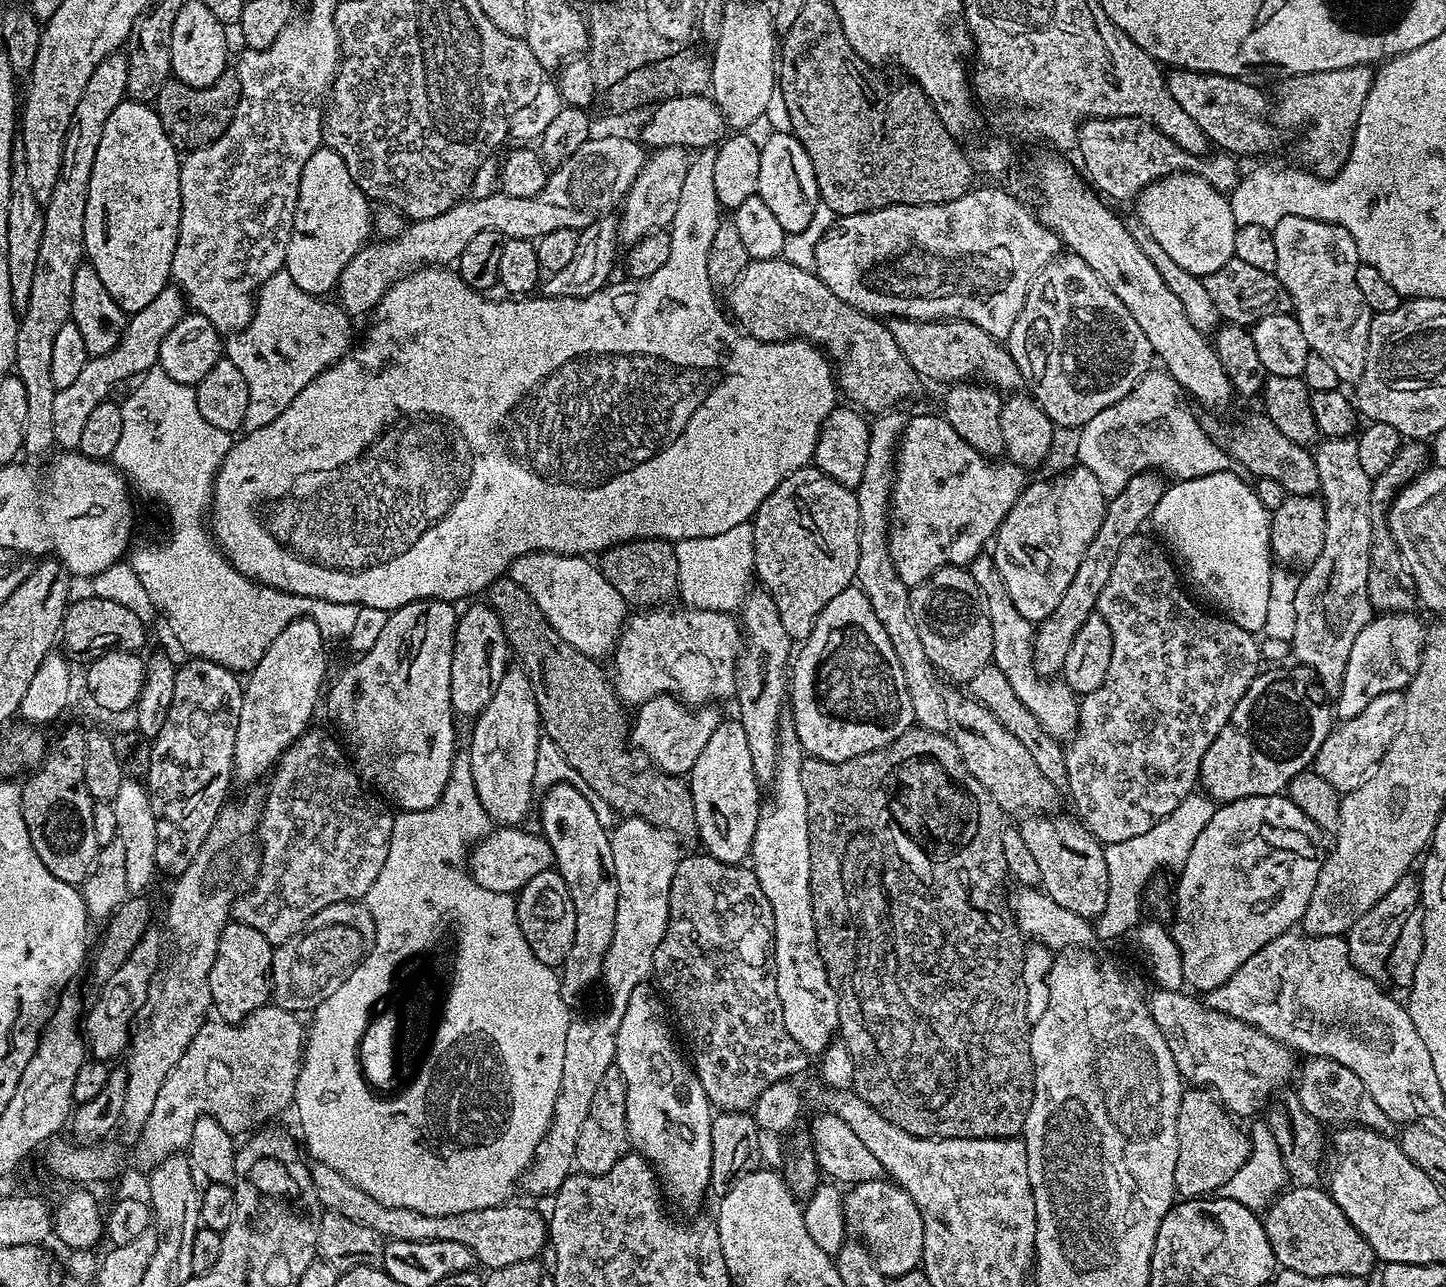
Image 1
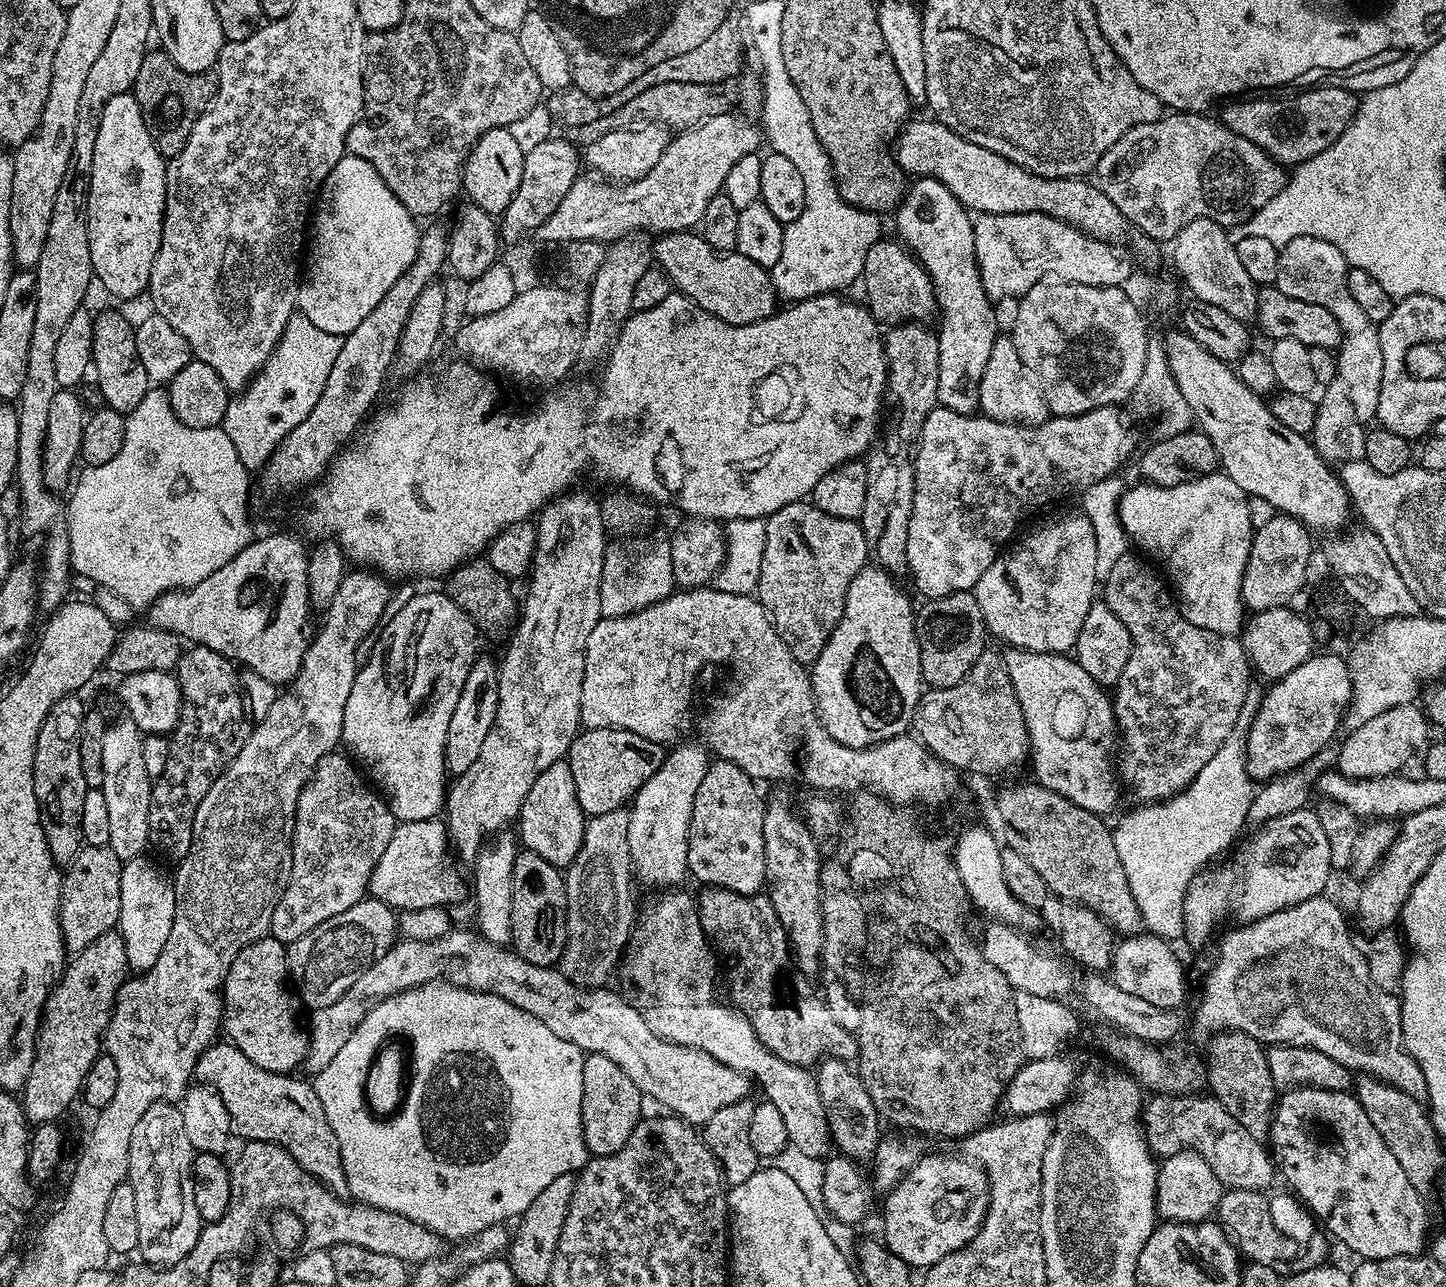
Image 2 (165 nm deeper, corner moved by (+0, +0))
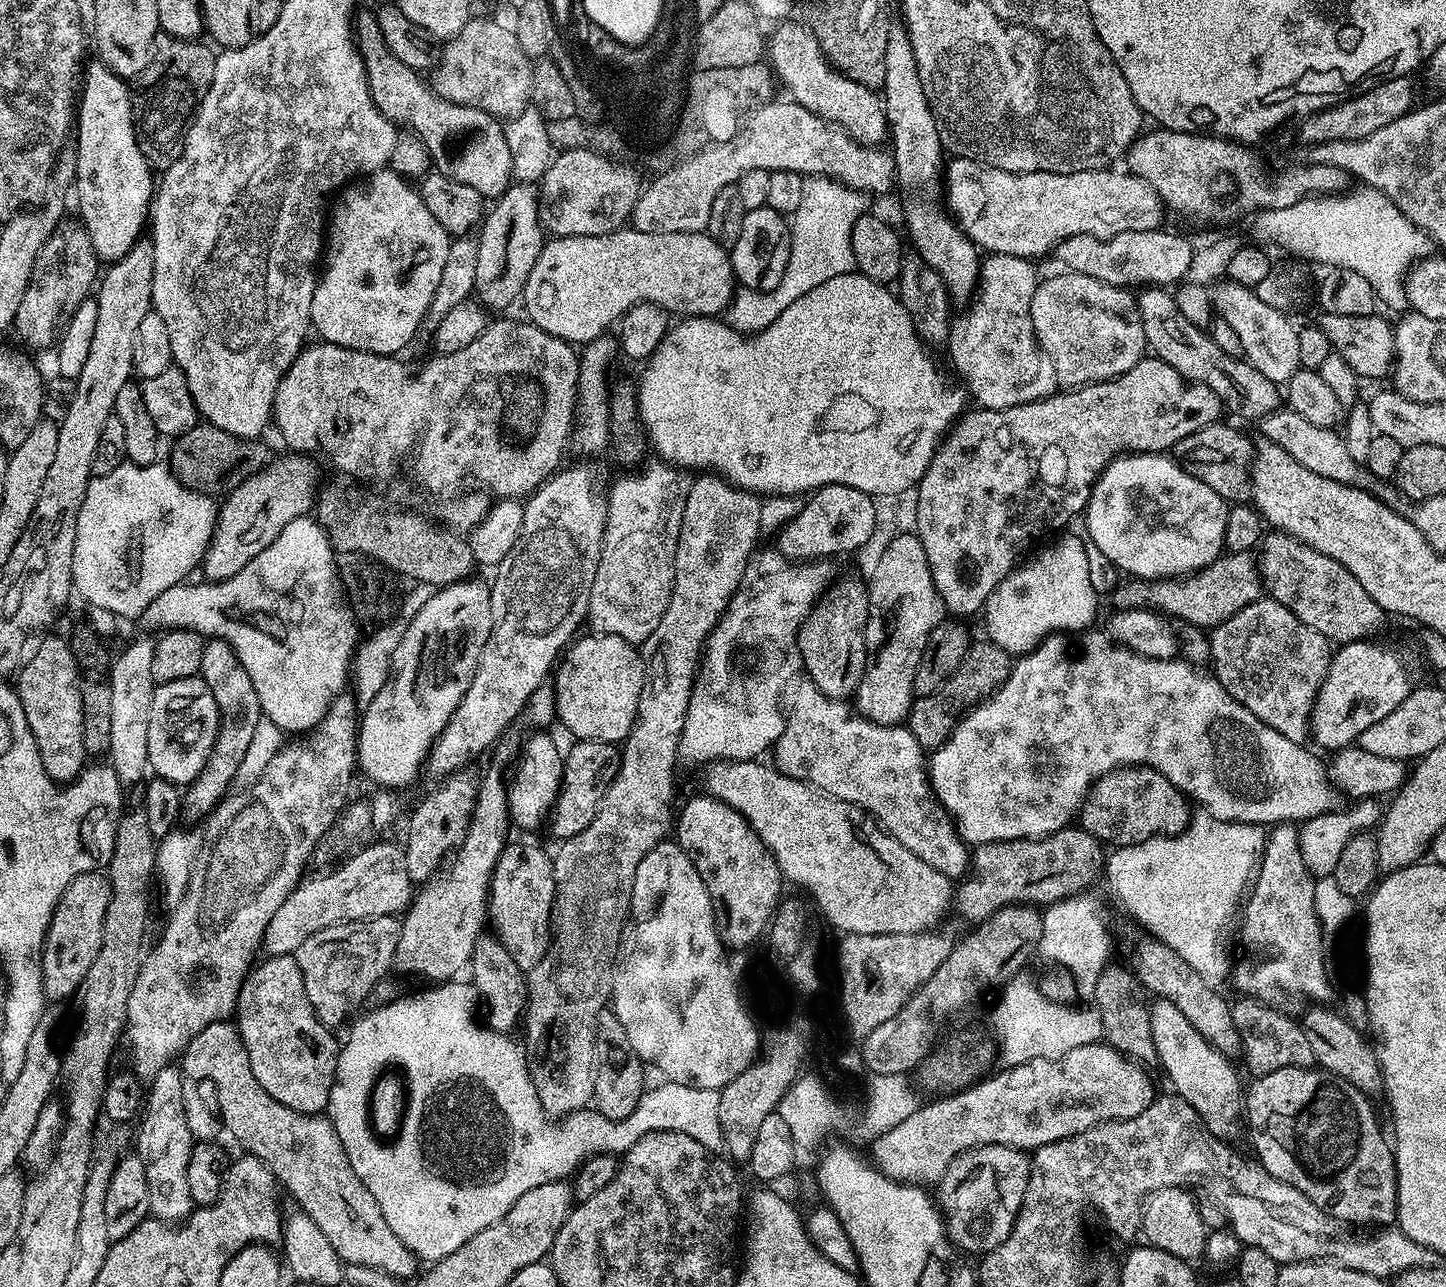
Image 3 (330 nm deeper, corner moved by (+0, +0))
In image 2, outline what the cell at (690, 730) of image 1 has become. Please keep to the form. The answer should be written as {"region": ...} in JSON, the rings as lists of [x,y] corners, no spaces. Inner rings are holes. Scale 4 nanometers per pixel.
{"region":[[[590,728],[577,732],[566,759],[585,817],[624,808],[658,766],[662,766],[665,755],[665,745],[650,742],[650,738],[642,738],[642,734],[630,730]]]}

